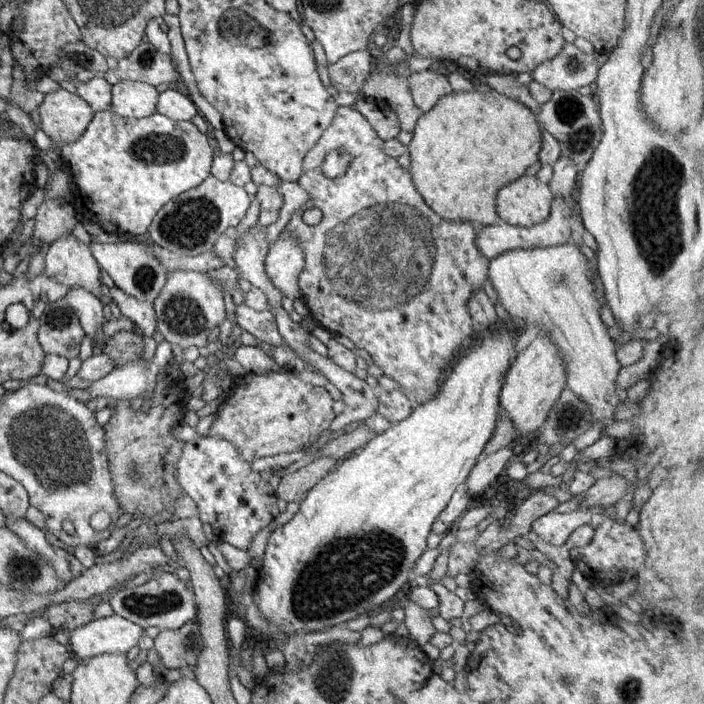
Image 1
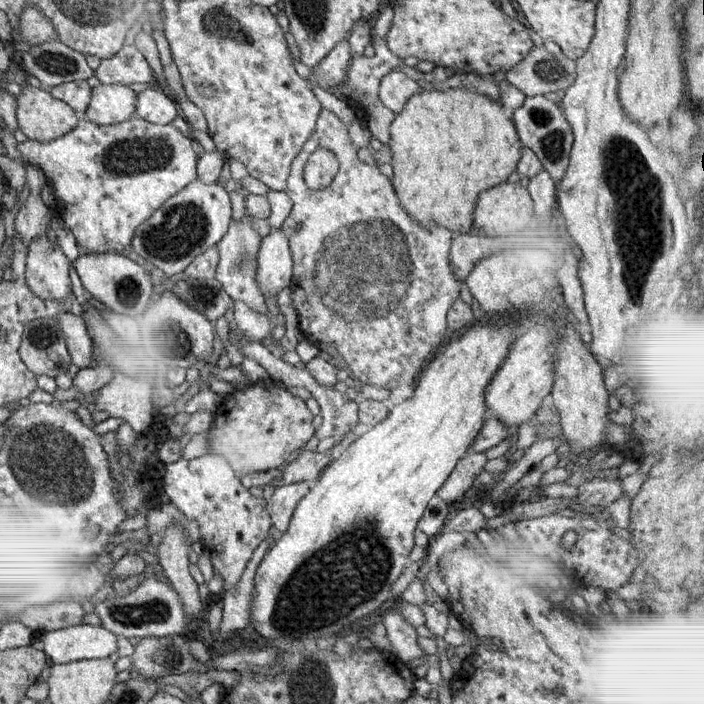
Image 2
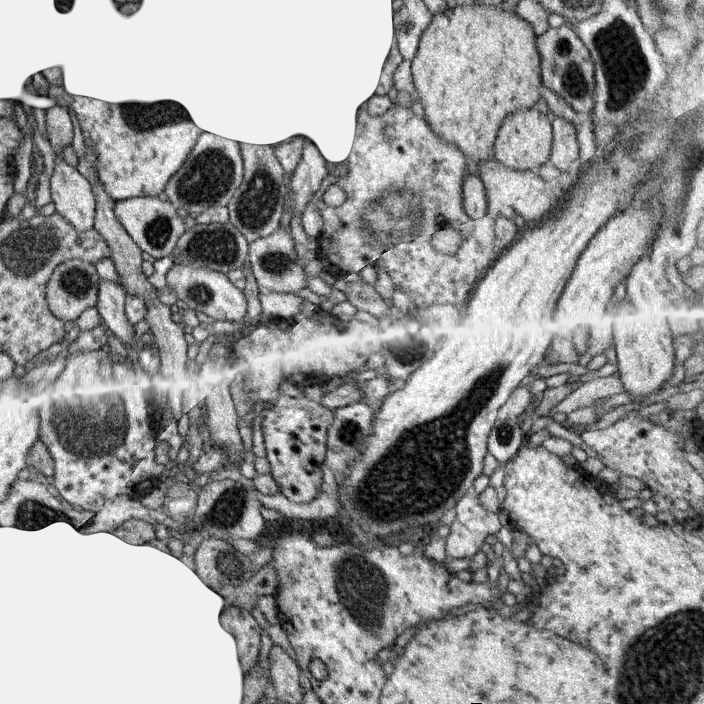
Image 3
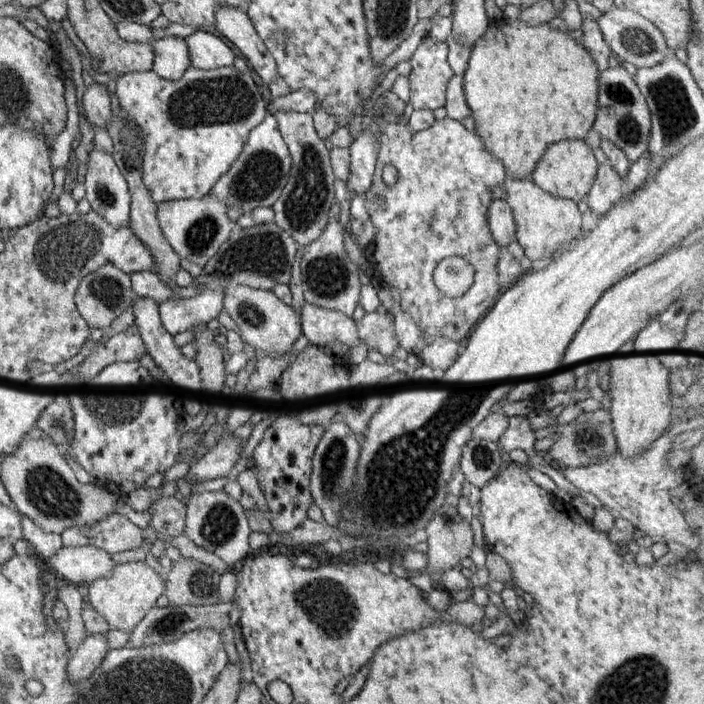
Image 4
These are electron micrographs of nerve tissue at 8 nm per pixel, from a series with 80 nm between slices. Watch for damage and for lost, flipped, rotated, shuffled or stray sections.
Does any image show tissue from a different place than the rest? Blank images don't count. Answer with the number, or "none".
none

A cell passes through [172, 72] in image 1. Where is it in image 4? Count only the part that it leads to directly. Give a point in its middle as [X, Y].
[197, 9]

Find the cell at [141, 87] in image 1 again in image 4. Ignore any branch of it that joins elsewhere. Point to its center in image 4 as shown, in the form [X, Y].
[171, 58]

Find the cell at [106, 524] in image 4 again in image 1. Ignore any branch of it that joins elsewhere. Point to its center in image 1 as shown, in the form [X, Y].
[64, 617]

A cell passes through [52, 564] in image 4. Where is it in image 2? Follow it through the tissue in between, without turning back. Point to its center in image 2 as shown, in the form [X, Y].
[77, 643]

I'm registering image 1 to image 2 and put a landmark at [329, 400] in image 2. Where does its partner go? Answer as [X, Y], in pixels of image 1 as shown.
[345, 387]

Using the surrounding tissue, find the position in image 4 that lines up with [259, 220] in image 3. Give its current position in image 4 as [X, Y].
[306, 225]

